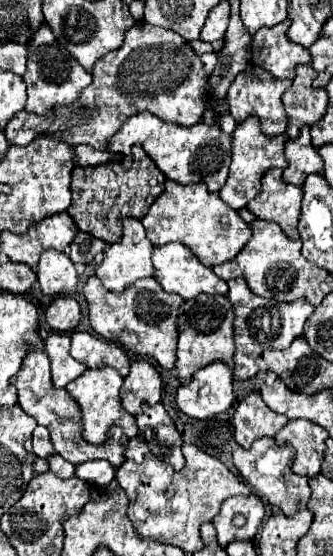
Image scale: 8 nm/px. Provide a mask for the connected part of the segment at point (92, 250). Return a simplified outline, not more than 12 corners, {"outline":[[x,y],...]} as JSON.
{"outline":[[78,230],[70,244],[74,264],[90,264],[106,242]]}

